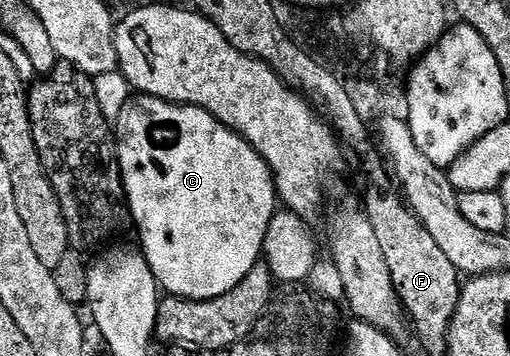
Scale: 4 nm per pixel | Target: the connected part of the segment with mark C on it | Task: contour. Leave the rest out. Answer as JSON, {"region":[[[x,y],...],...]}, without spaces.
{"region":[[[148,96],[130,97],[129,105],[121,113],[119,119],[119,157],[121,160],[121,179],[125,182],[125,197],[129,199],[129,211],[133,213],[133,225],[136,233],[141,233],[140,249],[151,264],[151,272],[157,278],[158,287],[166,295],[179,298],[214,298],[223,296],[251,272],[253,266],[258,265],[265,249],[267,224],[271,224],[273,215],[279,209],[277,188],[273,184],[273,173],[269,166],[234,130],[228,130],[222,122],[215,120],[207,111],[198,106],[182,106],[175,102],[166,102],[164,98]]]}

